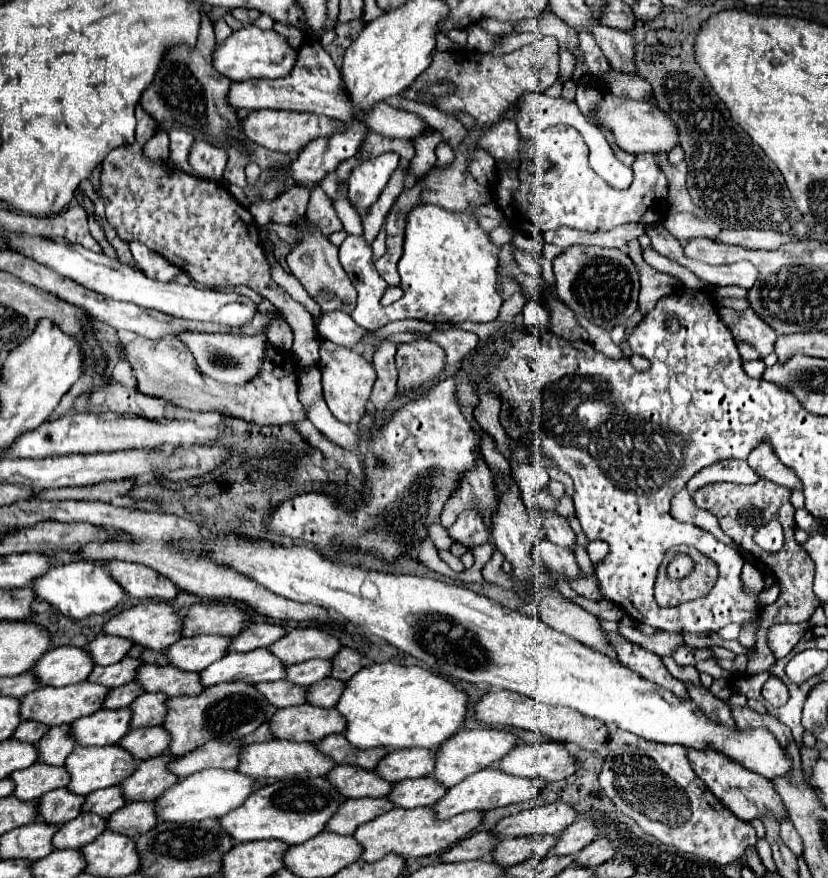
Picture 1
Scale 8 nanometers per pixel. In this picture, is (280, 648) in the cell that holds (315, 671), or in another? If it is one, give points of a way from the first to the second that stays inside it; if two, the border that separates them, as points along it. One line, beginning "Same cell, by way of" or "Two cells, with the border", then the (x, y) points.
Two cells, with the border (287, 666), (291, 666), (292, 664), (299, 664), (300, 662), (306, 662), (306, 660), (313, 660), (316, 658), (328, 660), (332, 659)

